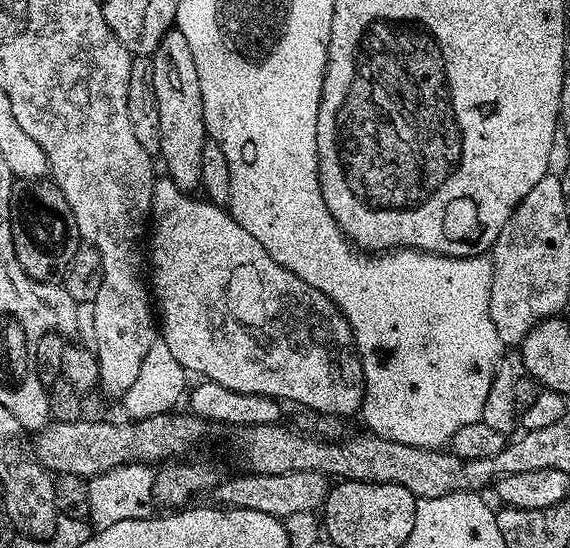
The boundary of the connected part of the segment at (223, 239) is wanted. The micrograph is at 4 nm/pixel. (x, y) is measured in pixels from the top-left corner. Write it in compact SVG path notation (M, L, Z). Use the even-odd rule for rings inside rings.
M167 176L157 177L152 184L152 216L150 219L150 290L154 295L155 305L158 307L158 322L162 327L162 340L166 347L170 348L170 353L174 359L181 365L189 375L199 376L201 379L209 382L222 384L222 388L230 388L234 392L243 394L261 394L267 398L275 398L281 403L297 402L300 406L305 406L308 410L317 410L320 414L337 414L338 417L344 418L347 414L361 413L364 405L364 373L362 364L354 349L352 341L352 329L347 318L340 313L340 309L332 303L318 288L310 288L306 280L298 280L294 272L282 268L242 228L242 224L235 222L231 213L225 207L216 205L211 200L205 200L203 197L193 196L178 188L174 180Z

